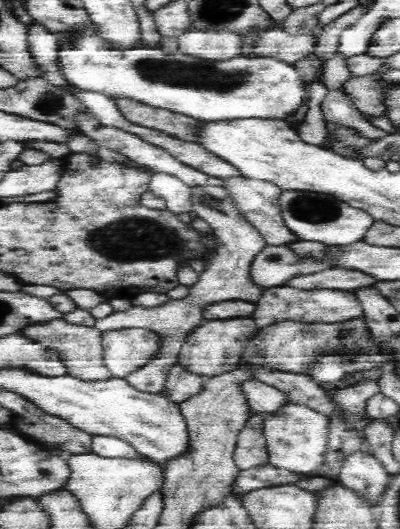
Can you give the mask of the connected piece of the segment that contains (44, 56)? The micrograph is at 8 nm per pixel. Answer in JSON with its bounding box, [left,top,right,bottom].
[28,21,71,88]

